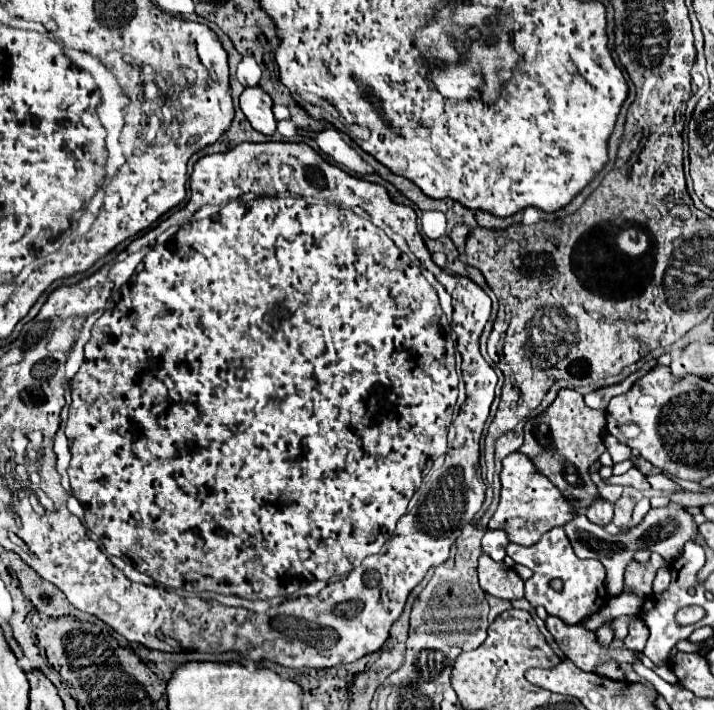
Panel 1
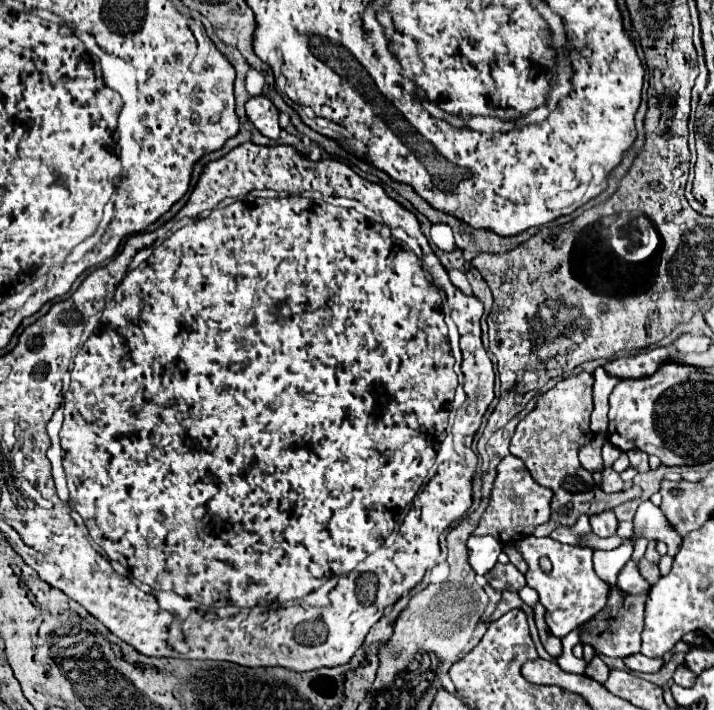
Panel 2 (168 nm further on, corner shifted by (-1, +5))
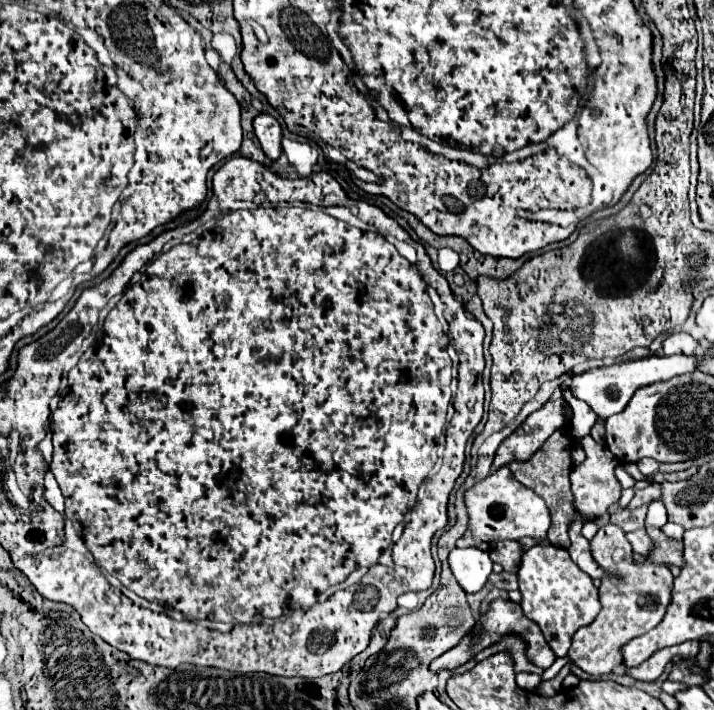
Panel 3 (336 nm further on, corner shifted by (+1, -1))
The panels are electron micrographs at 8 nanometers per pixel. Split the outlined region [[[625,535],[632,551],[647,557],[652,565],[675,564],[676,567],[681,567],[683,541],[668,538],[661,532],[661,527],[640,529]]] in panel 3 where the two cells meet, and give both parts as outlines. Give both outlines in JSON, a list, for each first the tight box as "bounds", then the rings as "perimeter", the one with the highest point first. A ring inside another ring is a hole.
[{"bounds":[647,527,683,567],"perimeter":[[[661,527],[648,528],[647,533],[652,542],[647,561],[652,565],[675,564],[676,567],[681,567],[683,541],[668,538],[661,532]]]},{"bounds":[625,529,652,557],"perimeter":[[[647,529],[627,532],[625,535],[626,539],[632,547],[633,552],[638,553],[643,557],[649,557],[649,551],[651,551],[652,542],[650,537],[648,537]]]}]

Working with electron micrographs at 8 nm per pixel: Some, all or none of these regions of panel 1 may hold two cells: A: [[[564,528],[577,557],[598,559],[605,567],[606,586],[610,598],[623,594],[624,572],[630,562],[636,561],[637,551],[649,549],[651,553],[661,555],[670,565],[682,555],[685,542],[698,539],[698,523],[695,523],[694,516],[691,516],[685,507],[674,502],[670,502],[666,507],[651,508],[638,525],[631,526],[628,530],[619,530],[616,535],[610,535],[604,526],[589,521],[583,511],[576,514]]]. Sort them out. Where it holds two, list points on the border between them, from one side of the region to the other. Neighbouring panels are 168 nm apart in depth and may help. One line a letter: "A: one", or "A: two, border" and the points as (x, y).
A: one

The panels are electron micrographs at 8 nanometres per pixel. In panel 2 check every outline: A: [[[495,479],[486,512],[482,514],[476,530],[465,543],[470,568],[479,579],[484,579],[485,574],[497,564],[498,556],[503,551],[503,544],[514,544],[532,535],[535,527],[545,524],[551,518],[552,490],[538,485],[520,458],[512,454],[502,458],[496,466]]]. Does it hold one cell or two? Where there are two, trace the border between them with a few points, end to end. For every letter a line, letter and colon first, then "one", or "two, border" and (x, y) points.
A: two, border (472, 535), (491, 535), (502, 545)

